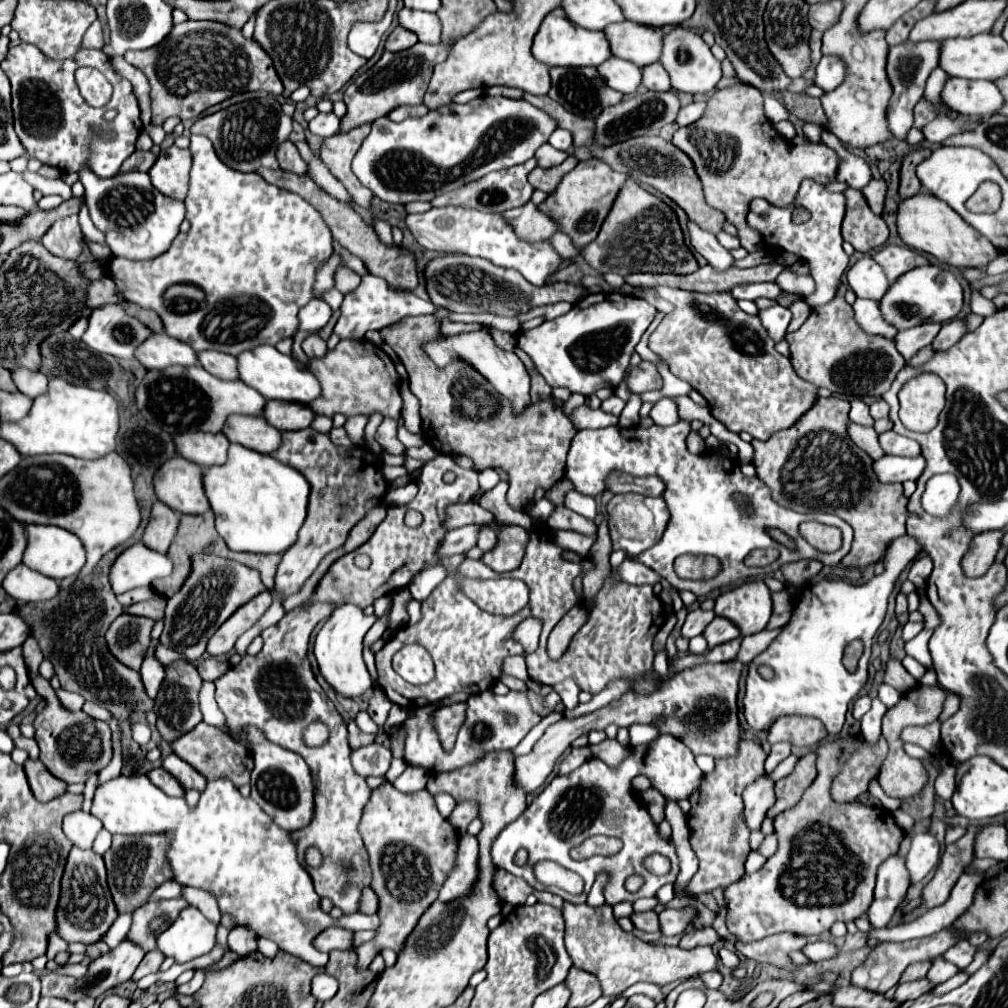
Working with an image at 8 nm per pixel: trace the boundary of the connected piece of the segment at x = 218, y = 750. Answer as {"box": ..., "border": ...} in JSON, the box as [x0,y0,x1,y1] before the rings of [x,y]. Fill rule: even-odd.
{"box":[171,722,253,788],"border":[[[201,722],[191,732],[177,738],[175,742],[171,742],[171,748],[181,760],[185,760],[193,768],[197,768],[197,772],[201,772],[207,780],[229,778],[229,780],[233,780],[233,784],[237,784],[237,788],[241,788],[249,782],[249,774],[253,770],[251,754],[247,752],[247,748],[233,742],[225,732],[217,730],[215,726],[209,726],[209,724]]]}

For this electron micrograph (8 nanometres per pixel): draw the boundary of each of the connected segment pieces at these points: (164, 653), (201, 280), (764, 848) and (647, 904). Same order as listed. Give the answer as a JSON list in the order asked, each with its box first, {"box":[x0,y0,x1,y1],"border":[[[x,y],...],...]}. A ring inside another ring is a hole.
[{"box":[155,644,183,664],"border":[[[157,644],[157,646],[155,646],[155,658],[157,658],[161,664],[169,664],[169,662],[173,662],[173,660],[177,660],[177,658],[183,658],[183,656],[177,654],[177,652],[173,652],[173,650],[169,650],[169,648],[165,648],[165,646],[161,646],[161,644]]]},{"box":[107,136,333,356],"border":[[[191,136],[189,150],[193,154],[191,184],[185,198],[187,218],[191,222],[189,232],[179,232],[169,250],[153,260],[109,260],[107,274],[119,282],[127,302],[155,310],[165,324],[165,332],[171,338],[189,344],[195,352],[219,350],[239,356],[255,346],[275,346],[283,338],[292,338],[298,329],[300,308],[312,299],[317,267],[333,253],[327,224],[323,222],[321,214],[317,214],[301,196],[267,184],[255,172],[243,174],[225,166],[217,158],[209,138]],[[173,284],[193,284],[203,292],[203,300],[193,300],[193,312],[177,318],[181,324],[169,324],[169,310],[163,308],[163,294]]]},{"box":[759,834,777,858],"border":[[[775,834],[765,836],[763,844],[759,846],[759,852],[761,852],[765,858],[769,858],[771,854],[775,854],[775,850],[777,850],[777,836],[775,836]]]},{"box":[633,896,659,912],"border":[[[653,896],[653,898],[639,898],[633,902],[633,910],[635,912],[645,912],[645,910],[653,910],[659,906],[659,898]]]}]

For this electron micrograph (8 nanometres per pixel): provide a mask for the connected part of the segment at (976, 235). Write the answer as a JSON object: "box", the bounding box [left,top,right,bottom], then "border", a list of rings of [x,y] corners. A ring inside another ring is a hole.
{"box":[897,192,997,268],"border":[[[921,192],[899,202],[897,234],[909,248],[931,254],[939,262],[955,268],[985,268],[997,256],[997,248],[981,236],[981,232],[973,230],[949,204],[929,192]]]}

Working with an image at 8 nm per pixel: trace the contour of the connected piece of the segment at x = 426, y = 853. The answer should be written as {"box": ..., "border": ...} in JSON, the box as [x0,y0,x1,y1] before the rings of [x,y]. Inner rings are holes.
{"box":[357,780,459,968],"border":[[[387,780],[373,790],[363,808],[359,830],[369,852],[373,876],[371,890],[379,898],[377,914],[381,918],[375,938],[357,948],[357,966],[365,968],[383,948],[401,952],[405,938],[411,934],[421,914],[437,900],[437,892],[455,864],[459,832],[441,818],[433,796],[427,790],[403,794]]]}

